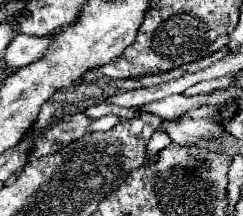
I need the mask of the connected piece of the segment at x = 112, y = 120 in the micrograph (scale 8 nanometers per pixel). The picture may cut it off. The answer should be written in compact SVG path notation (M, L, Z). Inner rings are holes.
M109 114L100 119L92 121L91 125L87 130L87 134L92 134L97 131L107 131L112 129L117 123L119 123L120 117Z

